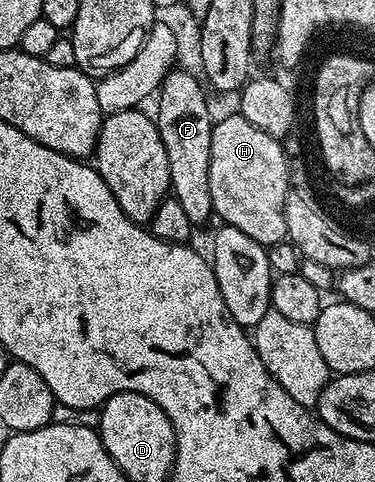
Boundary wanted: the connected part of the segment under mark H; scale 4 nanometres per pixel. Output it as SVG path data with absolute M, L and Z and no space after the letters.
M239 114L215 122L210 139L210 199L212 212L242 235L273 247L287 238L284 204L290 192L288 157L283 144Z

